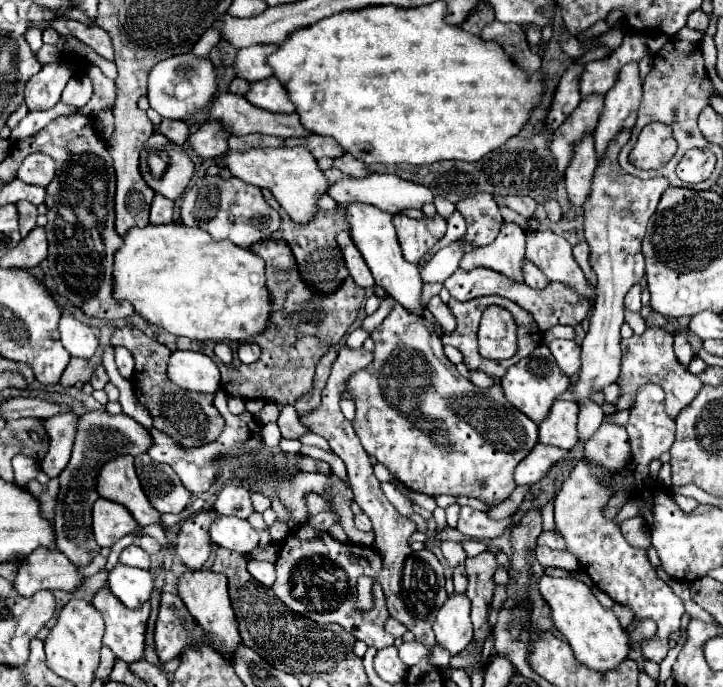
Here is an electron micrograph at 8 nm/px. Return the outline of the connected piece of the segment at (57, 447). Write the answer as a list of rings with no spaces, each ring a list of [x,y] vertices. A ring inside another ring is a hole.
[[[50,418],[50,424],[46,424],[46,432],[50,436],[50,443],[40,467],[46,470],[50,478],[56,478],[60,476],[66,462],[70,460],[74,432],[66,432],[66,420],[52,420],[52,418]]]

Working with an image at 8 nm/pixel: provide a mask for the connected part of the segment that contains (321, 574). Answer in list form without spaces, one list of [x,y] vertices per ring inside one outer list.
[[[300,526],[290,532],[282,544],[282,552],[276,562],[276,582],[272,590],[276,596],[294,612],[314,622],[336,622],[356,640],[366,642],[374,648],[386,648],[394,644],[394,636],[384,630],[388,610],[380,584],[374,584],[374,608],[370,612],[354,610],[356,602],[356,578],[360,574],[376,578],[382,570],[382,556],[372,546],[342,544],[328,532],[316,532],[308,526]]]

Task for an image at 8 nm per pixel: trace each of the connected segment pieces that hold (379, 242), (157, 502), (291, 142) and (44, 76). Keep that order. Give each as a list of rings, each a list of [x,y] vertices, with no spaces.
[[[352,202],[352,204],[346,204],[346,208],[348,208],[346,220],[350,224],[352,240],[358,246],[358,250],[362,252],[362,256],[364,256],[364,260],[376,280],[376,286],[384,288],[388,292],[388,296],[398,300],[408,312],[424,316],[426,304],[422,302],[422,278],[420,278],[418,266],[406,262],[406,258],[402,256],[402,248],[398,244],[392,216],[388,212],[382,212],[374,206],[370,206],[370,204]]]
[[[138,454],[134,458],[134,468],[150,504],[158,512],[180,514],[188,506],[192,494],[168,464],[160,464],[148,454]]]
[[[312,134],[312,136],[306,136],[306,138],[288,138],[286,146],[304,146],[306,150],[312,152],[312,156],[316,160],[320,160],[324,156],[334,158],[334,156],[346,154],[344,148],[338,148],[336,140],[330,140],[328,136],[318,136],[318,134]]]
[[[54,62],[44,66],[38,74],[34,74],[24,88],[24,102],[28,110],[48,110],[58,100],[72,78],[72,68],[66,62]]]

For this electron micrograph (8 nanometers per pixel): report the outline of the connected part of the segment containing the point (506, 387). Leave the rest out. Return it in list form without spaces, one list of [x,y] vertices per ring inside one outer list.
[[[540,344],[530,356],[526,356],[518,364],[514,364],[502,378],[502,390],[508,398],[508,402],[512,406],[516,406],[520,412],[524,412],[536,424],[540,424],[548,416],[554,400],[558,400],[566,390],[570,390],[570,384],[572,384],[570,376],[566,376],[558,366],[554,366],[554,362],[556,360],[554,360],[552,352],[548,350],[548,346]]]

